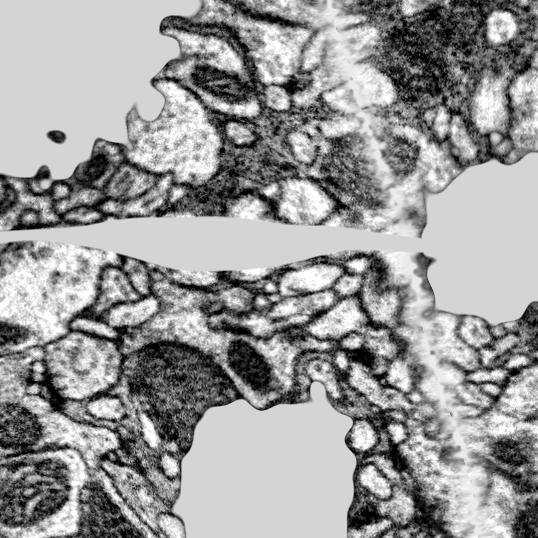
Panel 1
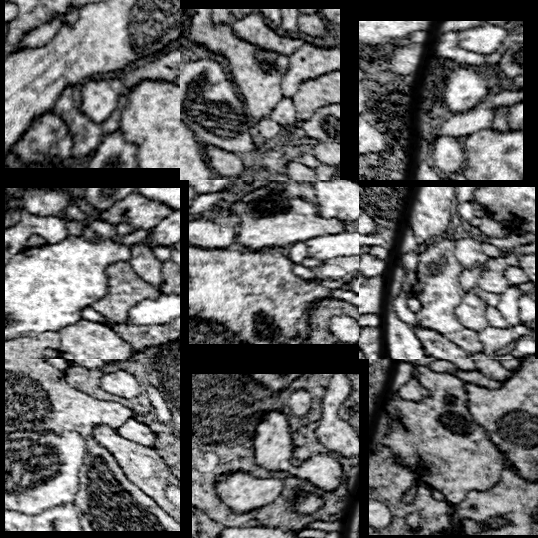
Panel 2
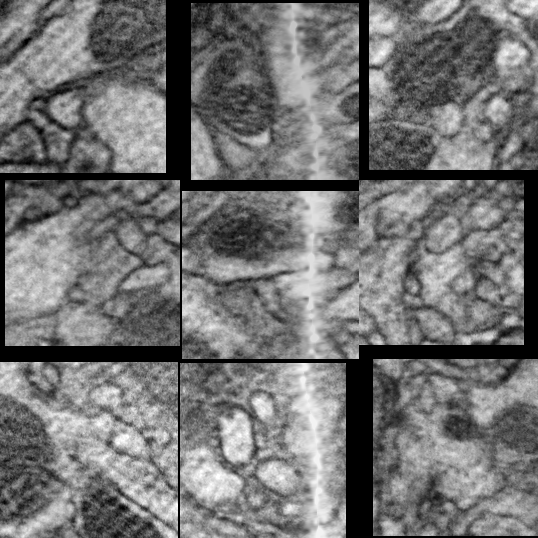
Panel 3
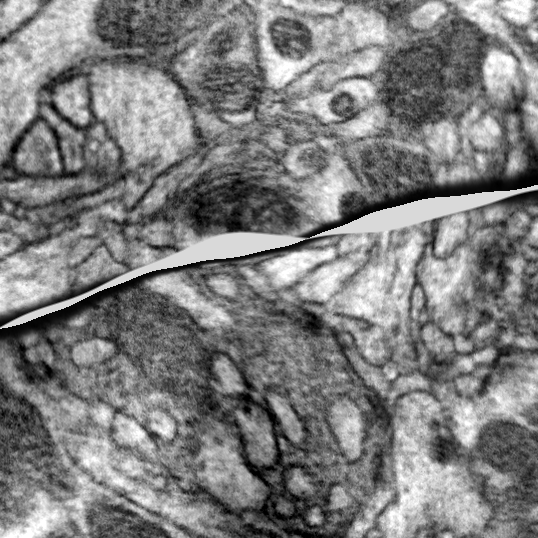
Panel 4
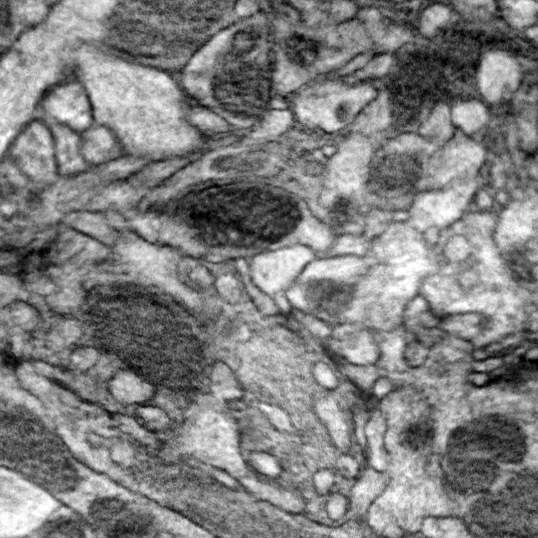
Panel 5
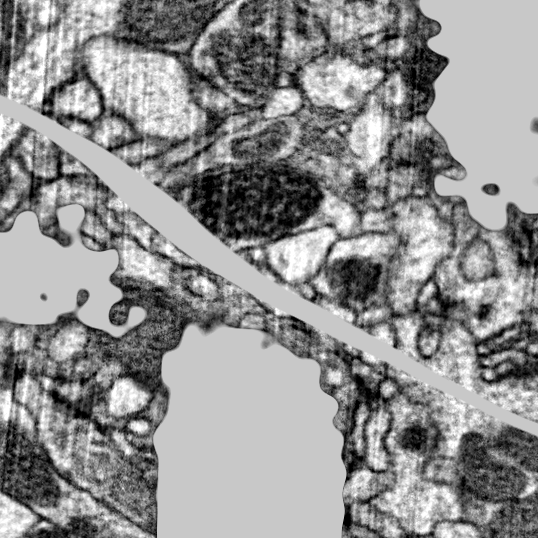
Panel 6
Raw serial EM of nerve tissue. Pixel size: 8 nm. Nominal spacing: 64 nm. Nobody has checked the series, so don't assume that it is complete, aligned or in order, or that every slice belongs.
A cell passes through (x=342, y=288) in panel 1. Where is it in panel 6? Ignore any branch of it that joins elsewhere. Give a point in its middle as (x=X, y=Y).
(x=373, y=219)

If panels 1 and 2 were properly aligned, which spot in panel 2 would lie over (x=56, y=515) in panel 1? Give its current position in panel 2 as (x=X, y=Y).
(x=55, y=487)

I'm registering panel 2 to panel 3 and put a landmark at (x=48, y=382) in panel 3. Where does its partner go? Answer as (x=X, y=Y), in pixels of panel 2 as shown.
(x=61, y=360)

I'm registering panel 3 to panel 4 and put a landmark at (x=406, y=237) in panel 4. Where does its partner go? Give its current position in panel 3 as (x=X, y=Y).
(x=393, y=231)

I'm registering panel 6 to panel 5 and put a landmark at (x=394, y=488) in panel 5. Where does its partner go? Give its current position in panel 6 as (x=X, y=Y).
(x=394, y=489)

